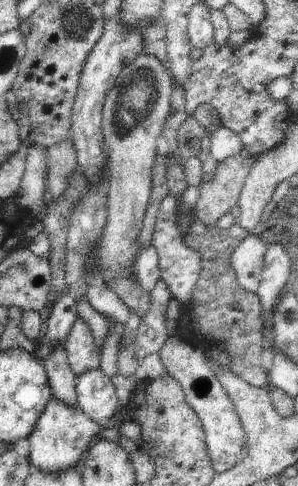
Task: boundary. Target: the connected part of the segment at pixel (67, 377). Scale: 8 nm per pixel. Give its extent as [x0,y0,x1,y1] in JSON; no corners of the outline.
[43,344,77,407]

